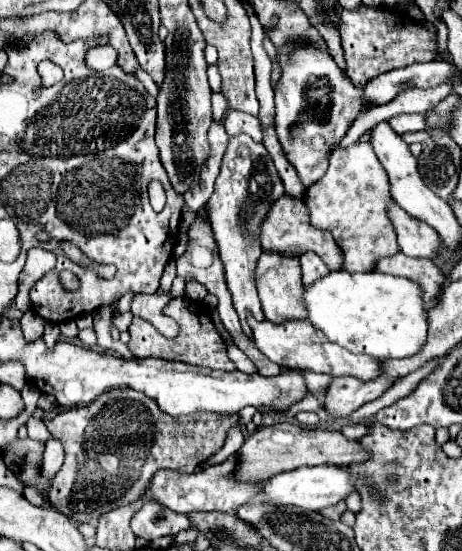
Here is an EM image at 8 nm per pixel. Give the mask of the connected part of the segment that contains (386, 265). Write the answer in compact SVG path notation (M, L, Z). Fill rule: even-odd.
M400 251L392 257L382 257L374 263L376 271L380 273L390 273L398 277L412 279L416 285L422 287L422 299L426 307L434 307L438 303L442 283L444 283L444 273L436 267L432 259L418 259L418 257L408 257L402 255Z

